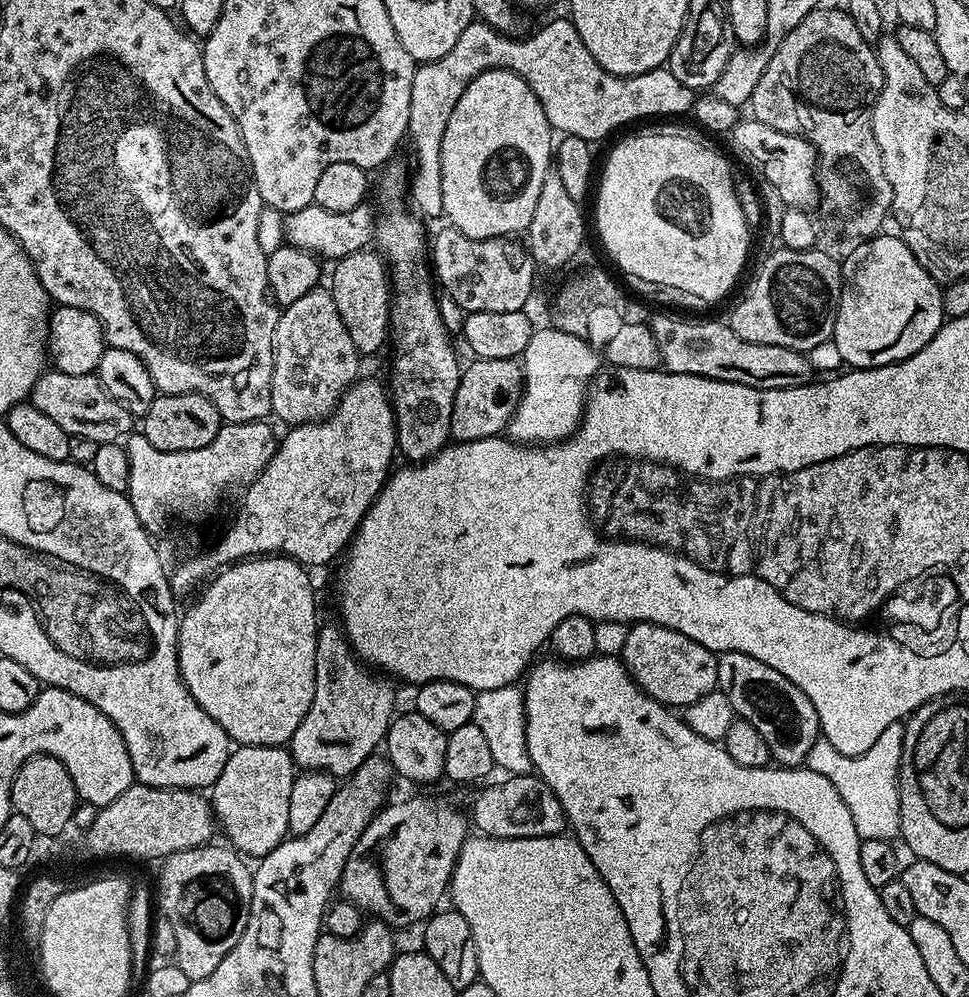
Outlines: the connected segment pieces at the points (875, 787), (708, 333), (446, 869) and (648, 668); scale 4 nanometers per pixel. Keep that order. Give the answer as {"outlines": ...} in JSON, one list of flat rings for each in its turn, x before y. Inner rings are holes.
{"outlines":[[[897,722,886,726,882,734,878,734,878,742,866,750,861,756,838,754,834,746,826,739,819,739,810,746,806,766,826,778,842,794,842,802,846,802,846,810,850,810,850,818,854,818,854,826,858,830,861,841,886,840,895,841,900,836,900,755,902,754,903,723]],[[660,312,651,317,650,327,654,342,658,342,660,363,674,374,694,374,702,378,714,378,722,382,738,382,742,386,754,386,758,390,790,390,794,386,813,383,814,369,805,353,786,346,770,346,758,342,746,342,734,334,731,323,719,324,716,320,683,320,680,316,667,316]],[[412,796,409,800,400,800,397,804,389,803,387,806,380,809,376,816,368,825,366,830,362,830,362,834,358,838,358,842,354,846,354,850,350,854,350,858,344,867,344,875,340,877,339,887,343,890,343,899,349,903,356,905,361,912,367,914,369,917,379,919,383,924,391,926,393,929,408,928,411,924,417,926,423,925,428,917,433,912,441,907,440,899,445,899,446,893,449,891,452,883,452,871,456,865,456,859,460,853,460,847,464,845,464,841,470,835,470,820,467,815,464,816,460,812,448,812,448,804,444,800,431,800,428,796]],[[634,624,626,634,626,644,618,654,624,661,624,668,635,684,659,704,667,704,673,710,689,708,698,698,717,691,717,653,706,646,657,624]]]}

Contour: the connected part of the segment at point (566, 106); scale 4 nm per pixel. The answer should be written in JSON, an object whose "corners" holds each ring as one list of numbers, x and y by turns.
{"corners":[[473,18,470,26,462,30,458,42,454,42,450,54,442,54,437,60,425,60,414,74,414,86,410,86,410,122,408,123,407,143,412,143,416,151,416,168,410,172,410,208,417,216,429,218,439,217,443,213,442,206,442,134,446,134,446,122,450,122,450,114,454,114,454,106,458,106,458,98,462,98,462,90,478,78,478,74,489,72,491,68,508,68,517,72,534,90,538,102,546,110,548,125,564,136,582,138,589,142,604,140,615,128,623,124,632,124,635,120,648,120,651,116,680,116,691,113,694,103,693,89,688,88,667,67,655,68,646,74,637,76,615,76,606,71,600,63,586,50,586,42,578,38,578,30,571,19,552,20,545,28,537,30,533,36,525,40,512,40,511,35,498,31,485,24,479,18]]}

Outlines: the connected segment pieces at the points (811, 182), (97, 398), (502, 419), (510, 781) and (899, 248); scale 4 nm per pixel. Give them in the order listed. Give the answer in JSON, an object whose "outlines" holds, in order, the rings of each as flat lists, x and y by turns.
{"outlines":[[[754,118,741,119,730,133,730,139,736,143,736,148,752,164,760,164,760,172,768,179,770,187,776,191,781,205,790,208,811,209,812,203,817,203,818,189,816,187,816,152,808,140,800,136,786,134,782,130,774,130]],[[55,370,45,371,34,382,30,403,42,414,48,415,68,436,93,439,97,444,115,444,133,431,134,418,122,402,118,402,102,386,99,376,93,374,66,374]],[[473,359,471,363,461,371,451,410,451,439,457,443,501,435,516,412,524,388,523,365,517,359]],[[535,774,509,775,504,779,506,780,501,784,485,783,479,789,481,792,473,798,470,820,477,833,492,836,496,840,505,840,559,836,565,831,562,802,558,802,554,790,550,790,544,780]],[[877,234,865,239,845,260,840,270,840,305,836,311,836,325,831,340,838,346,838,354,842,354,844,364,849,369,881,368,887,364,897,364,899,360,910,358,922,350,938,334,938,330,946,323,941,285,936,283,926,270,914,258,910,246,901,240,899,235,884,236]]]}

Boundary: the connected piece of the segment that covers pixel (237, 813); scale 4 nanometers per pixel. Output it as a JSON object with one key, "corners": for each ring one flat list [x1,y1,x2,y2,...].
{"corners":[[246,744,229,751,226,766,210,789,212,815,219,831,224,831,223,839,248,858,270,854,289,835,290,790,297,775,291,751,279,744]]}

